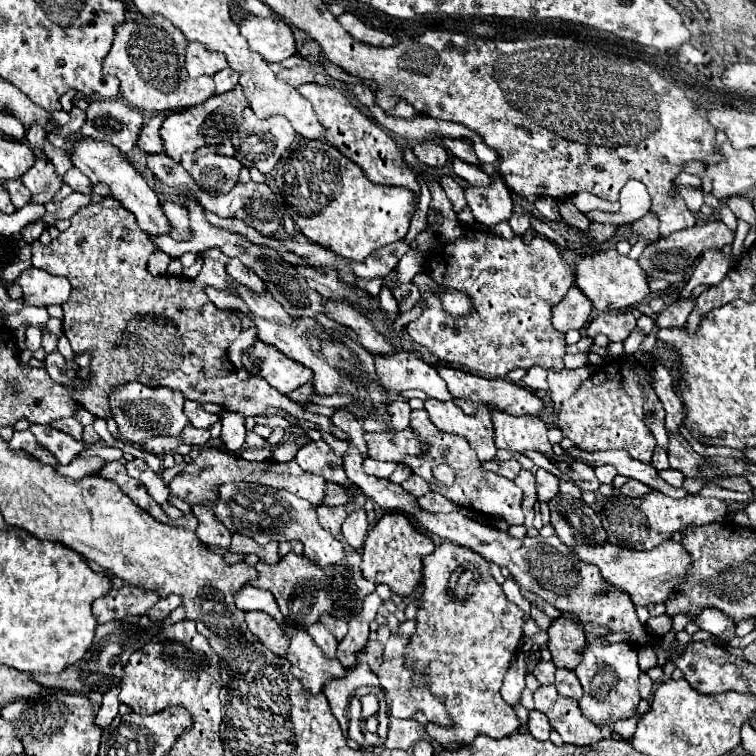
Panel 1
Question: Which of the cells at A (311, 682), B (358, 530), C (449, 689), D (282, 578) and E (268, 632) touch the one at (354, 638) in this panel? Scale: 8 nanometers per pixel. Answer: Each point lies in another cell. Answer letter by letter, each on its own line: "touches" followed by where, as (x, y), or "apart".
A: touches (340, 662)
B: apart
C: apart
D: touches (361, 605)
E: apart

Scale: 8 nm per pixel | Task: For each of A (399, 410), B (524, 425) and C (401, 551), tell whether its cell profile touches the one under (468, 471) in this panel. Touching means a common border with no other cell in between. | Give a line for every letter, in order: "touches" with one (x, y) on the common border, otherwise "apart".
A: touches (410, 418)
B: apart
C: apart

